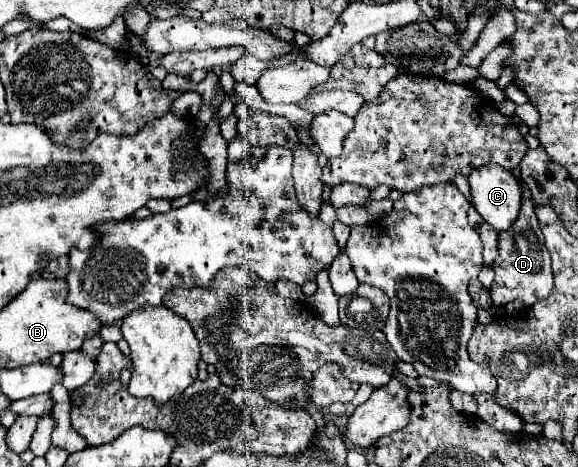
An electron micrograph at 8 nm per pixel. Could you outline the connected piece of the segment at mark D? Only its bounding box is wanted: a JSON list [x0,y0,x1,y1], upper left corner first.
[491,184,553,308]

